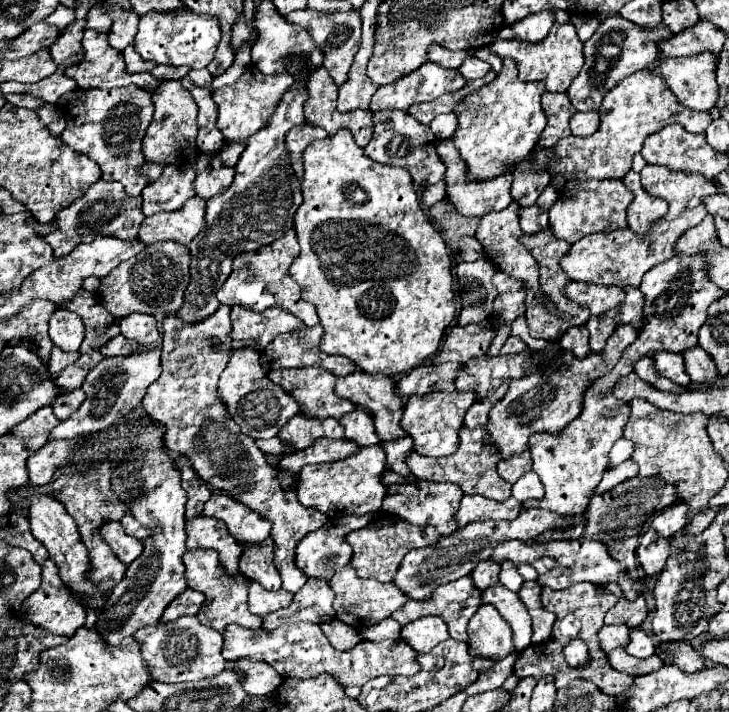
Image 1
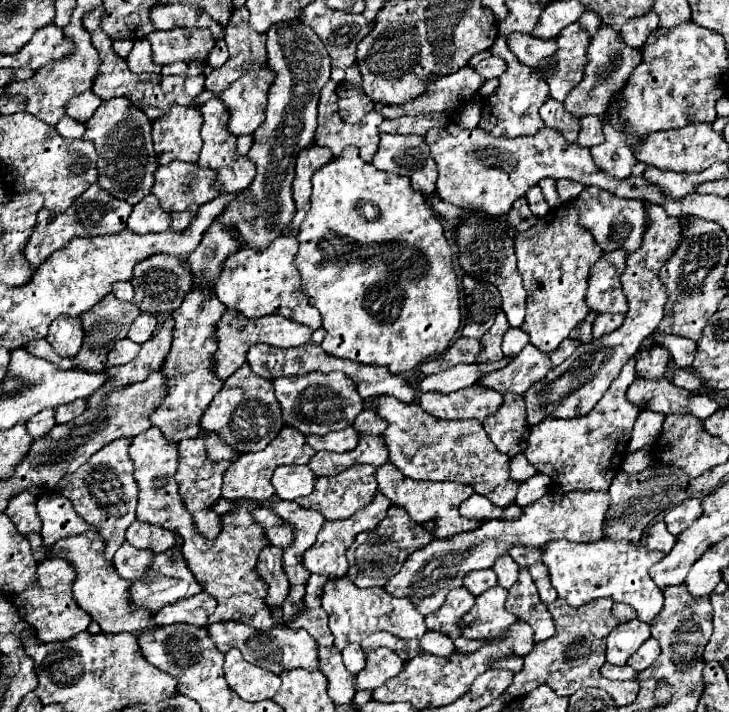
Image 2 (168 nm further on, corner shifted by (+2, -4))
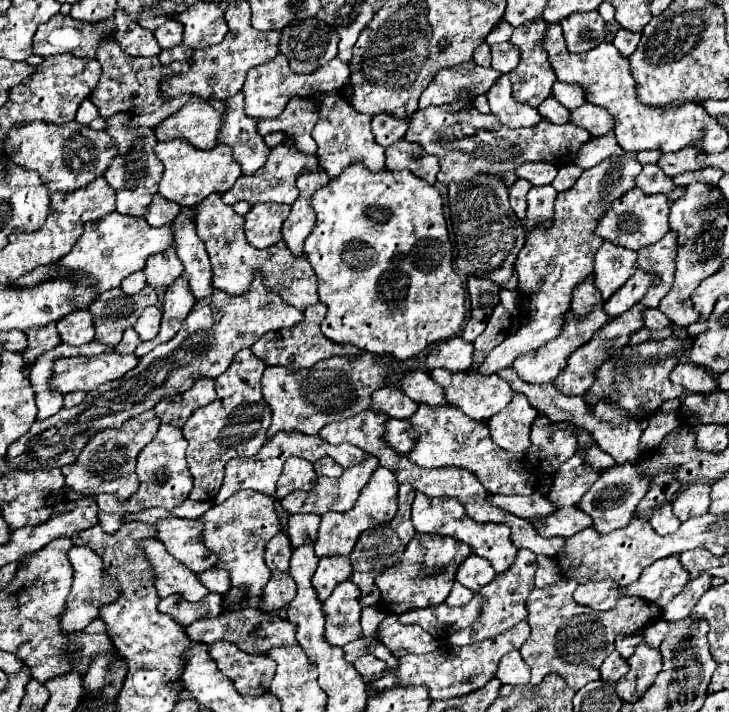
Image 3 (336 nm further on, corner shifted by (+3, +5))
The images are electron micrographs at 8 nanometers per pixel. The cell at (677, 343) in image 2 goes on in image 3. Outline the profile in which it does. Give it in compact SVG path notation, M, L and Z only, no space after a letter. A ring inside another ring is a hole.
M646 310L646 314L642 314L642 316L644 316L644 326L648 330L658 330L658 328L672 324L660 310Z

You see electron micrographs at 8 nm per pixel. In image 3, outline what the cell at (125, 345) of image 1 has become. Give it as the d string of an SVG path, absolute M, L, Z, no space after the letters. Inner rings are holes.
M128 328L128 330L124 332L122 342L120 342L114 350L116 350L118 354L132 354L140 342L142 342L142 340L138 338L138 334L136 334L132 328Z

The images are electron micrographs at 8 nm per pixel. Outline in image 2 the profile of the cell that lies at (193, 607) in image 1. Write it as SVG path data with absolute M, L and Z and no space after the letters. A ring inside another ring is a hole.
M207 593L193 595L191 599L181 599L163 607L153 619L157 625L173 625L173 623L189 623L195 627L205 627L207 617L215 611L215 599Z

